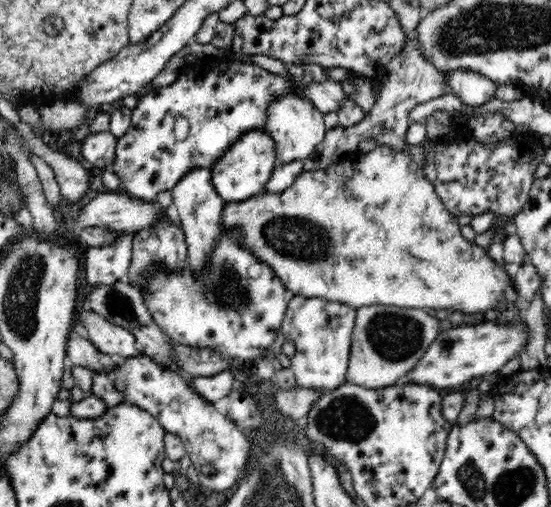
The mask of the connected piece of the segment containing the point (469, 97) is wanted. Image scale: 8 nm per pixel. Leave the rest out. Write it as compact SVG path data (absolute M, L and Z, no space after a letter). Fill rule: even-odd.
M458 70L445 74L448 74L449 89L468 106L482 106L496 98L495 91L499 84L485 75Z

